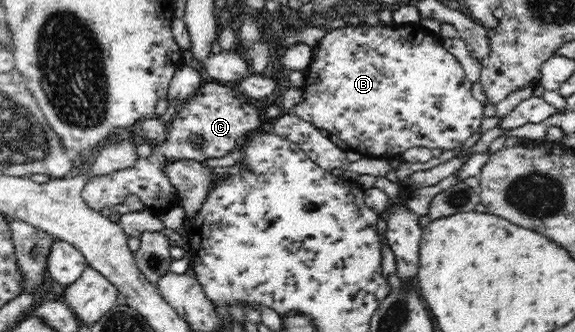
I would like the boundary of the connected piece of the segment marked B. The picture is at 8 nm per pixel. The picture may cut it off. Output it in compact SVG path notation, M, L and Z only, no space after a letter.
M364 22L359 27L344 27L330 30L328 35L322 38L314 47L313 60L305 73L306 77L301 87L302 99L300 99L298 105L293 107L291 112L304 121L310 122L319 130L325 130L329 135L344 140L348 150L354 150L366 158L390 159L392 157L399 157L413 147L426 147L431 150L441 149L442 151L461 149L463 143L467 139L470 139L476 131L480 130L482 120L486 118L484 115L486 103L482 103L474 98L471 89L473 85L472 80L466 77L456 57L443 46L441 35L426 35L424 39L420 37L420 41L416 43L414 37L410 39L410 37L398 37L398 35L394 35L394 29L390 29L390 25L379 24L374 27Z

